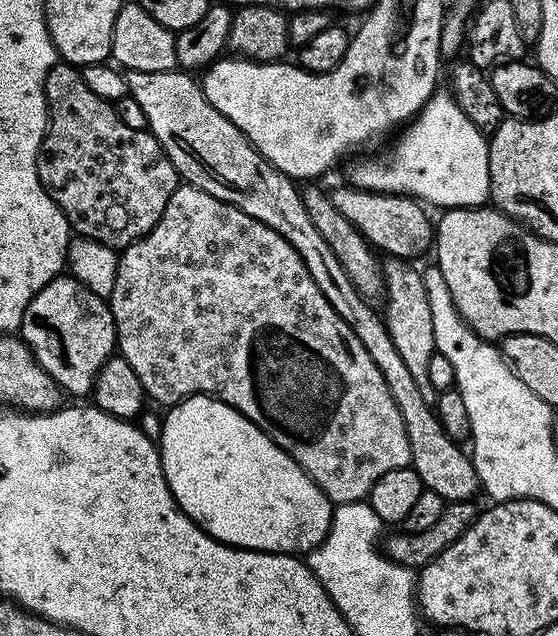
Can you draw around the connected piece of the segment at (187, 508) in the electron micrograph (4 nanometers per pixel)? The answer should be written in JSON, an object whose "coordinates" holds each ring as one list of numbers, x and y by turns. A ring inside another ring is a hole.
{"coordinates":[[193,394,189,398,183,398,176,406,168,411,165,423,161,426,161,438,159,437,159,449,161,452,161,467,165,473,165,479,169,485,169,491,173,494,178,506,197,523,201,529,206,530,213,538,220,542,226,542,229,546,239,546,243,550,267,550,282,554,294,552,308,552,315,549,329,533,329,526,335,517,334,503,309,479,305,469,289,455,288,450,277,446,266,434,251,420,242,416,236,408,220,402,217,398,211,398,207,394]]}

